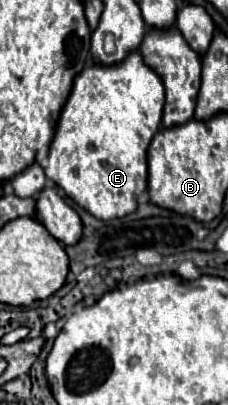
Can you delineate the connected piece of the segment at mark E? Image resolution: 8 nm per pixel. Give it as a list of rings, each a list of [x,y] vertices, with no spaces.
[[[129,53],[123,63],[113,67],[85,67],[85,71],[75,79],[73,91],[61,111],[51,149],[39,151],[37,163],[43,167],[47,179],[97,219],[107,221],[125,217],[137,209],[135,195],[147,189],[147,147],[159,131],[163,105],[165,87],[159,75],[143,63],[139,53]]]

